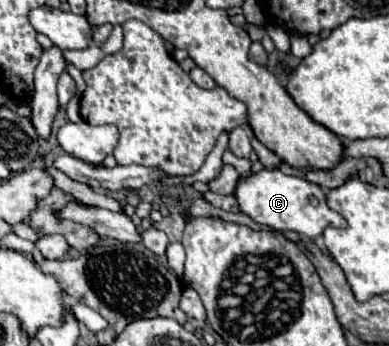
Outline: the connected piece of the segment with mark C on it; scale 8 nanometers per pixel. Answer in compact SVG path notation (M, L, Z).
M260 170L248 178L240 178L236 182L234 192L240 210L248 214L254 222L266 224L280 232L298 232L308 238L318 238L326 226L346 226L346 220L328 208L326 196L318 184L306 182L298 176L286 176L280 170Z

